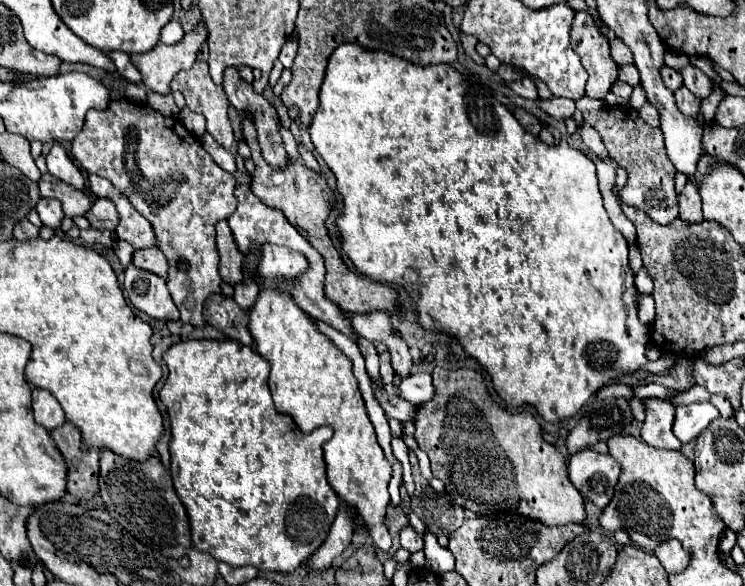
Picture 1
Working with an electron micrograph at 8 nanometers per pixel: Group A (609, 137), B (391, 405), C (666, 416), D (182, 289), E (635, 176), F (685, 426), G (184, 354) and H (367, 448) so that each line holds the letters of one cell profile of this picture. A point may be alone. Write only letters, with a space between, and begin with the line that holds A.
A E
B
C
D
F
G
H

